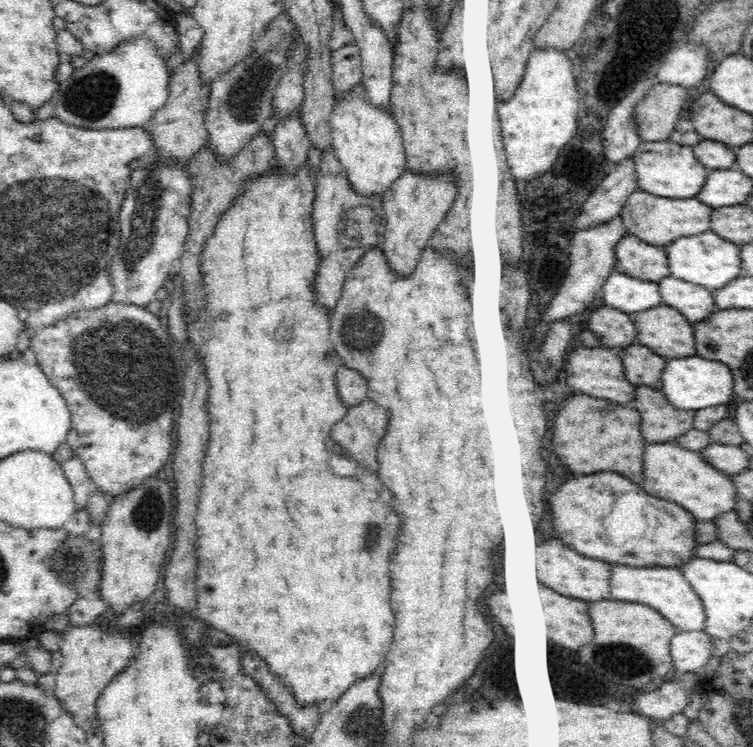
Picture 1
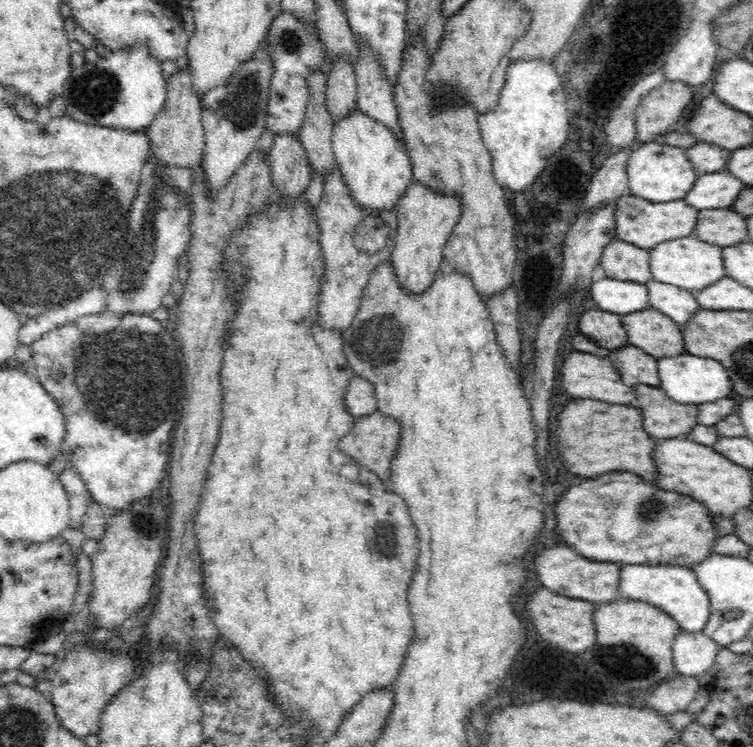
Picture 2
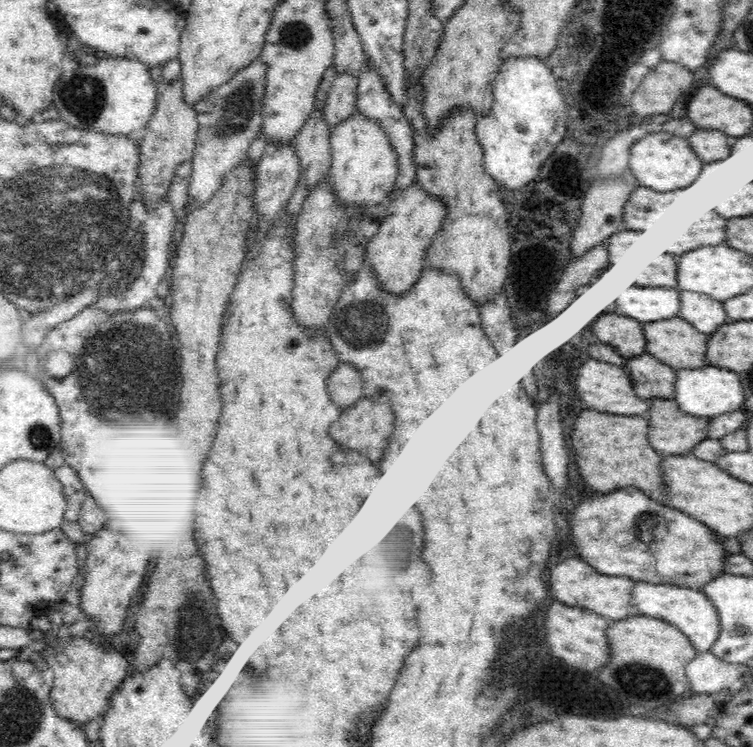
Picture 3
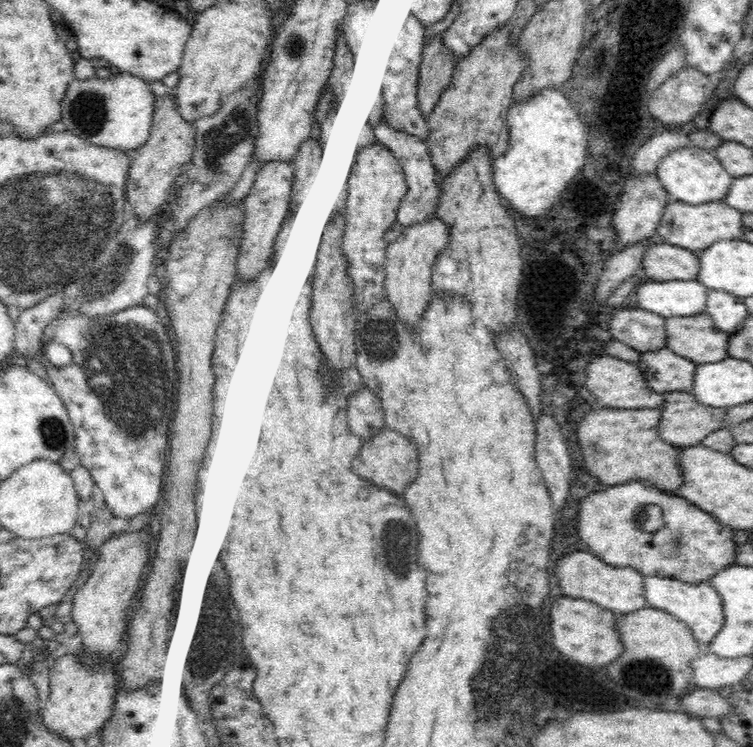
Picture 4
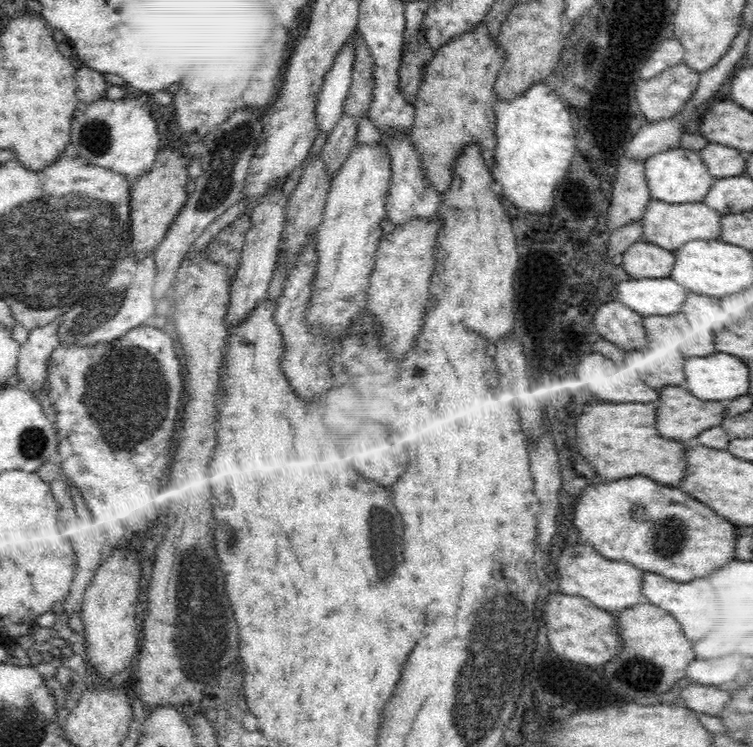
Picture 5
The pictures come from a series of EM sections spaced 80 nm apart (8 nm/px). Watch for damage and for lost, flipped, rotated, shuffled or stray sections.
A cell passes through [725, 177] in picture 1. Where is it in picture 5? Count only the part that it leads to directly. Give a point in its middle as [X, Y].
[738, 194]

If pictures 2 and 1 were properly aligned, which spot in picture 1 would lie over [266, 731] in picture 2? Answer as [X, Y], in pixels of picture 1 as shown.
[259, 728]

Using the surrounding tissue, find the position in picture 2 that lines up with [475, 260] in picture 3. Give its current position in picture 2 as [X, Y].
[483, 269]

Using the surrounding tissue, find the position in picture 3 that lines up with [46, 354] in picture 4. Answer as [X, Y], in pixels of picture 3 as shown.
[46, 363]

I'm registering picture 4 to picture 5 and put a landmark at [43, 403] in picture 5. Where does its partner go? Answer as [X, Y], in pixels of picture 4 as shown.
[53, 393]

